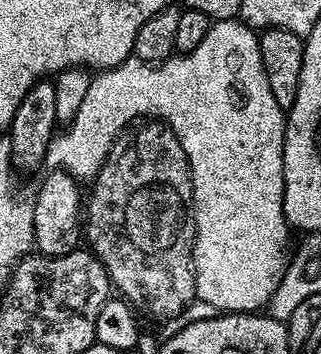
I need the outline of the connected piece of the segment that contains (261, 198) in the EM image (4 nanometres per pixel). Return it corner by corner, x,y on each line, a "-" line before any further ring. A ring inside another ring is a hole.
235,18
232,20
215,20
210,25
208,34
204,34
204,42
200,42
200,46
196,46
196,50
191,52
183,52
181,54
175,54
170,57
169,60
163,60
161,64
157,66
148,66
144,61
134,58
125,64
118,64
114,68
107,68
105,70
99,71
97,75
91,79
88,86
88,91
86,97
83,99
83,105
80,106
79,110
76,110
76,117
78,117
78,124
73,121
69,121
67,132
63,134
55,135
54,139
50,142
50,151
46,154
46,164
49,165
51,169
61,170
64,172
69,172
75,180
79,182
90,182
93,181
94,177
98,175
98,171
101,170
102,164
106,161
106,155
112,150
114,145
114,140
122,132
126,131
127,128
131,127
135,123
136,118
157,118
162,121
162,123
167,124
171,130
178,135
178,141
180,146
184,146
184,154
188,158
190,163
190,173
192,174
192,186
194,187
194,225
196,226
196,234
194,235
194,290
197,298
193,300
188,307
185,308
183,315
187,317
189,321
206,321
208,318
212,318
219,314
225,314
228,312
252,312
257,313
259,310
265,309
269,305
270,299
273,296
273,292
278,286
280,286
281,279
284,278
285,270
289,266
292,257
292,246
290,250
290,235
292,235
292,229
289,224
287,224
284,218
284,130
286,129
286,112
282,109
276,102
276,94
272,94
271,88
268,86
268,74
264,74
264,62
260,62
260,46
258,45
259,33
252,29
242,20

